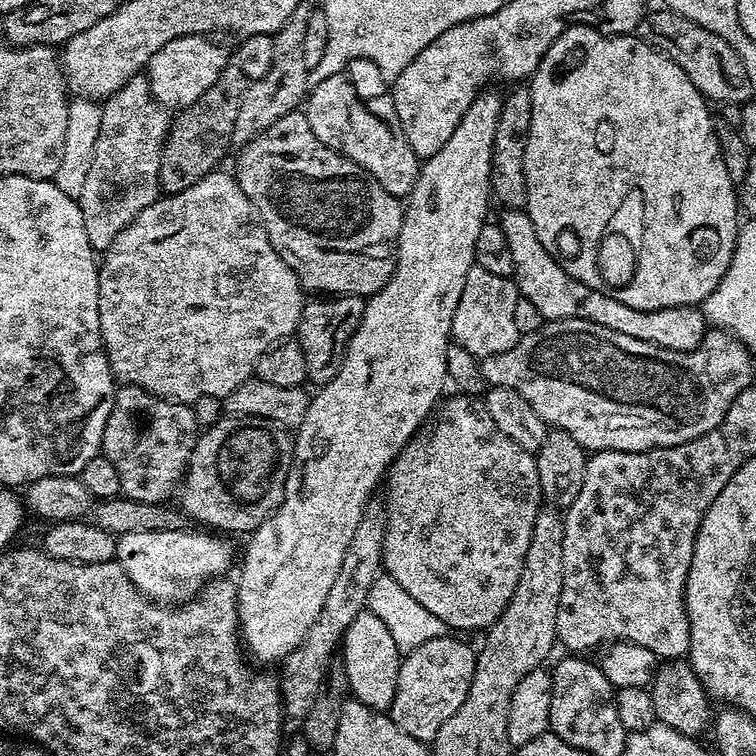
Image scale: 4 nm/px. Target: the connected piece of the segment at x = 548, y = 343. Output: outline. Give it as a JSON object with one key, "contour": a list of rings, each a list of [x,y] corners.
{"contour":[[[553,320],[538,332],[521,335],[510,350],[483,357],[479,371],[485,385],[506,386],[518,390],[545,424],[560,428],[589,453],[610,450],[649,452],[651,448],[669,448],[705,436],[730,410],[742,390],[753,387],[753,353],[737,337],[723,328],[705,331],[702,342],[692,352],[666,350],[657,344],[606,330],[585,320]]]}

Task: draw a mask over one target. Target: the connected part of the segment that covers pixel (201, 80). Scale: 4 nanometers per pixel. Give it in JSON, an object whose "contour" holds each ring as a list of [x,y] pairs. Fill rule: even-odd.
{"contour":[[[211,35],[174,38],[174,42],[166,42],[166,46],[162,46],[162,50],[150,58],[146,75],[152,85],[154,98],[163,108],[186,109],[198,102],[198,98],[202,98],[202,94],[206,94],[214,82],[218,82],[222,70],[230,62],[230,56],[224,53],[222,45],[212,40],[215,39]]]}

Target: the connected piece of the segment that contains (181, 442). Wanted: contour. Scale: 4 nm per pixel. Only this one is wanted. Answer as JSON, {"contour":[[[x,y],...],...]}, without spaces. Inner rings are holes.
{"contour":[[[126,384],[117,387],[110,418],[106,418],[106,430],[102,430],[100,450],[114,462],[114,470],[122,478],[121,493],[127,499],[163,504],[171,492],[173,495],[179,489],[197,435],[198,425],[189,405],[162,400]]]}

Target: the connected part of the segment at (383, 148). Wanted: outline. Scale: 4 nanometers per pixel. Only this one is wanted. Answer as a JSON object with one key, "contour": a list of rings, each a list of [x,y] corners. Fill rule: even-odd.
{"contour":[[[347,71],[326,78],[306,97],[306,115],[310,130],[326,146],[350,158],[373,176],[387,192],[398,198],[407,198],[416,185],[421,159],[410,150],[406,138],[389,122],[396,119],[396,107],[391,95],[384,92],[364,92],[360,80],[348,80]]]}

